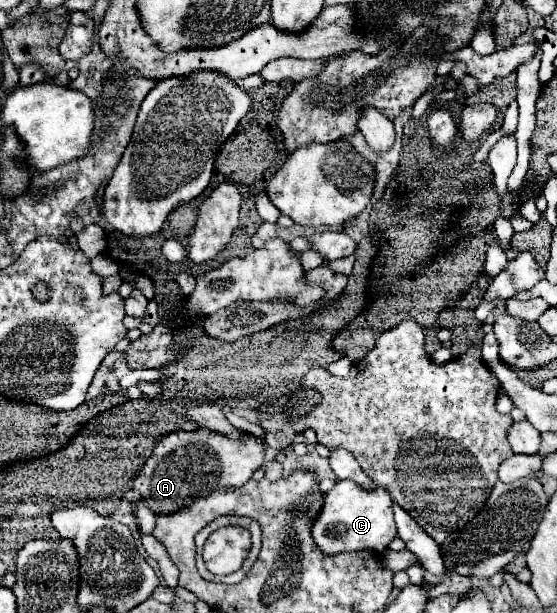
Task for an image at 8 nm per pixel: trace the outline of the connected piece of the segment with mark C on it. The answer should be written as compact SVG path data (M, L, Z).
M340 480L328 494L322 514L314 522L314 542L326 554L352 552L352 550L374 550L384 552L388 544L398 536L392 518L392 496L386 488L376 486L366 490L354 480Z

